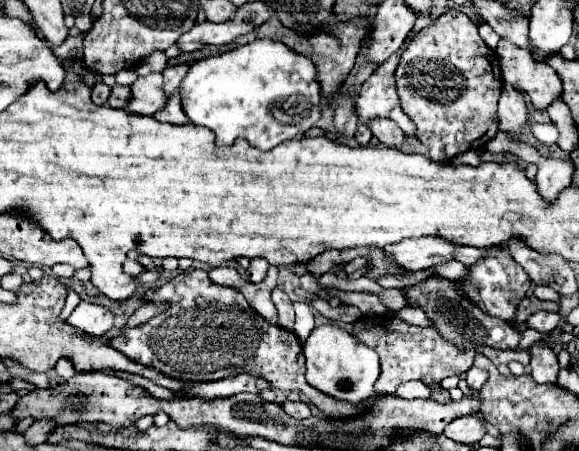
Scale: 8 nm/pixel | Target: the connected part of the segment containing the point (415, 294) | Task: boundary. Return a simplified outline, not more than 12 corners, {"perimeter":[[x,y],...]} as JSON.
{"perimeter":[[440,277],[402,289],[456,347],[514,349],[520,333]]}

